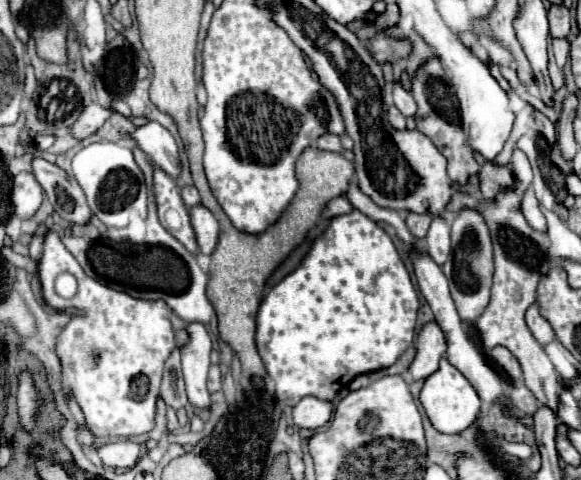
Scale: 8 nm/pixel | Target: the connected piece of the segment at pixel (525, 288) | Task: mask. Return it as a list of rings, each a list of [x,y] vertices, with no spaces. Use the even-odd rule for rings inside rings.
[[[515,149],[509,169],[515,175],[517,191],[505,191],[497,197],[497,203],[493,205],[479,205],[473,197],[467,193],[457,191],[449,203],[449,209],[459,209],[463,205],[473,207],[483,211],[491,235],[493,235],[493,253],[495,253],[495,275],[493,275],[493,289],[491,289],[491,301],[489,307],[483,311],[483,315],[477,321],[483,347],[489,351],[495,345],[507,347],[517,361],[521,363],[525,385],[533,391],[533,395],[539,399],[541,405],[549,407],[553,413],[557,413],[557,403],[559,403],[559,393],[561,393],[561,379],[559,373],[555,371],[551,359],[543,351],[543,347],[533,339],[531,331],[525,325],[525,309],[535,301],[535,291],[541,281],[541,277],[549,271],[549,259],[547,259],[547,235],[537,233],[525,217],[521,215],[521,197],[523,191],[531,185],[533,171],[529,165],[529,159],[523,151]]]

